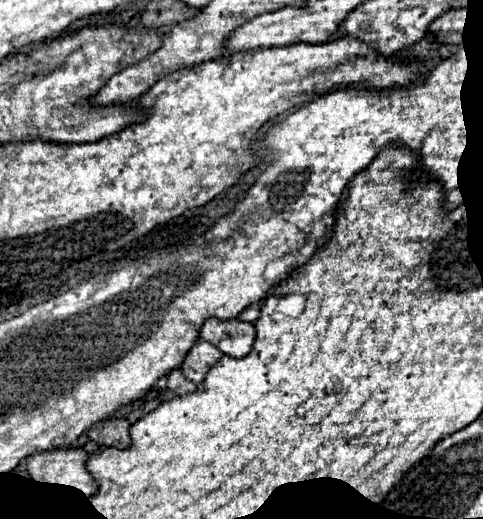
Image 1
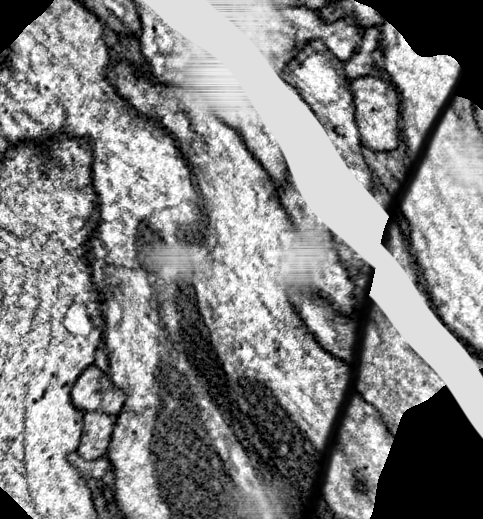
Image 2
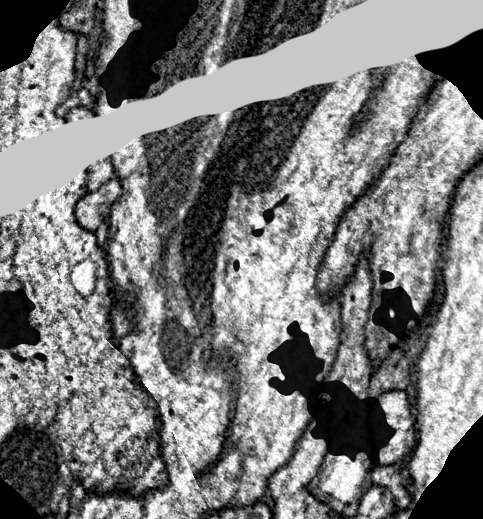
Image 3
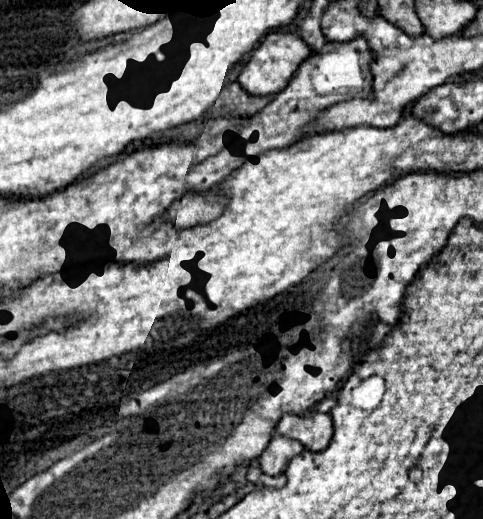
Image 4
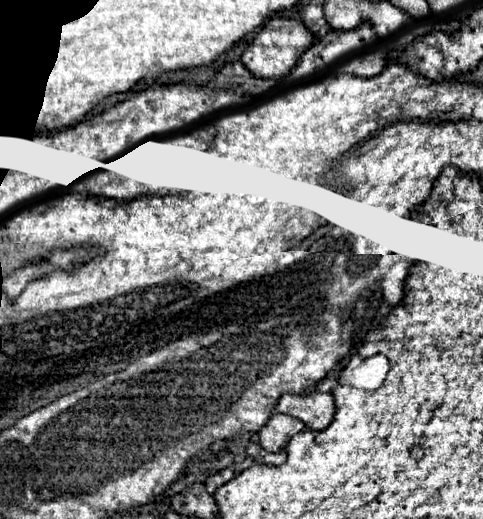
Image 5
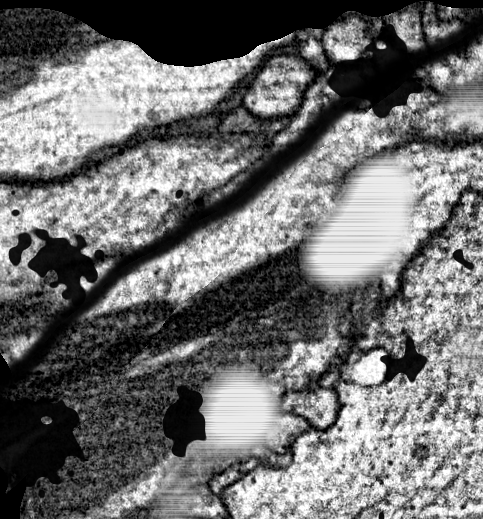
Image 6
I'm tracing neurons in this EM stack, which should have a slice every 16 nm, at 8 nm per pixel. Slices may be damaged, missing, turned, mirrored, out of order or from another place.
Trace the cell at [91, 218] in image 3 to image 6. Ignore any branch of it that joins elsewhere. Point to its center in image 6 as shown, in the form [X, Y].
[319, 406]

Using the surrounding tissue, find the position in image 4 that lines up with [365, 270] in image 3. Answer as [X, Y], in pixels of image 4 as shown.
[169, 213]

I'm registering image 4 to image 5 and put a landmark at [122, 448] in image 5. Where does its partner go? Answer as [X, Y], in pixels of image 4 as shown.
[125, 486]

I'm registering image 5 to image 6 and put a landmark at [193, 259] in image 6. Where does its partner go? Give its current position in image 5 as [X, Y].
[186, 245]

